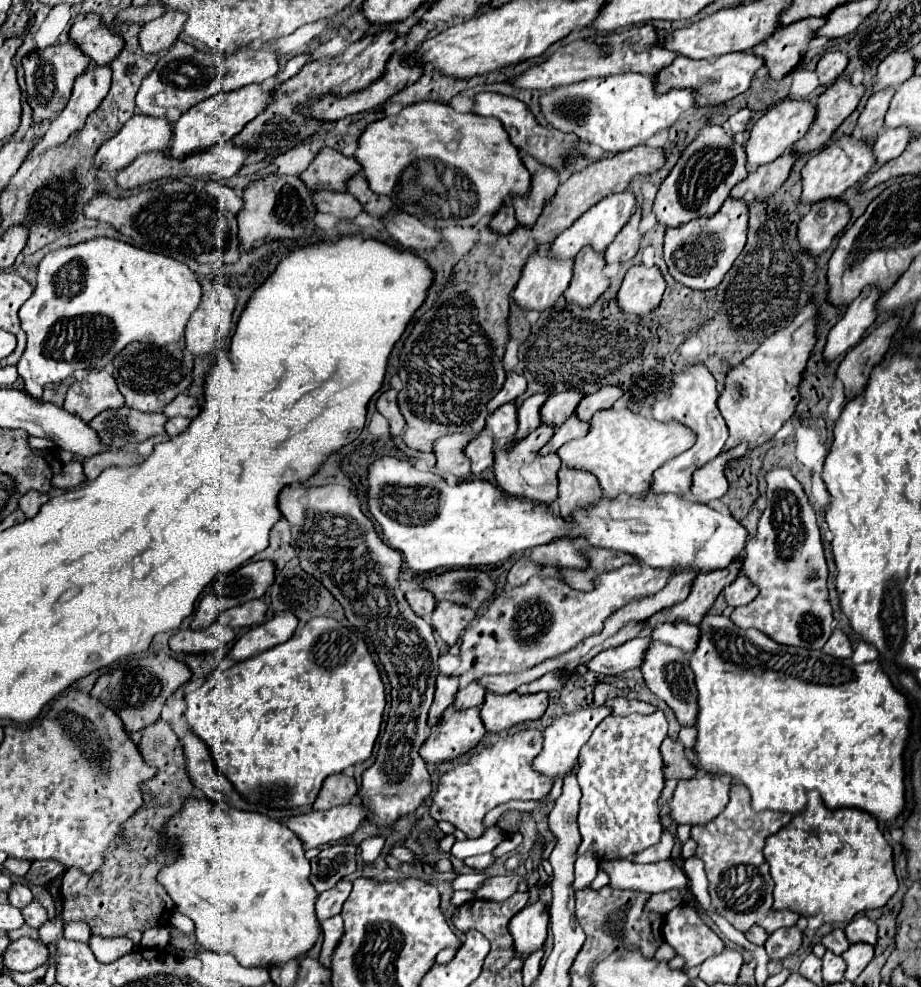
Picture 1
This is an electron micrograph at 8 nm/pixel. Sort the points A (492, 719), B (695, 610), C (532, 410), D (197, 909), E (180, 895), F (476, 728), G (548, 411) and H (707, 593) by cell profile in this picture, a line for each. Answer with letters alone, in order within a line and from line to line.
A
B H
C
D E
F
G

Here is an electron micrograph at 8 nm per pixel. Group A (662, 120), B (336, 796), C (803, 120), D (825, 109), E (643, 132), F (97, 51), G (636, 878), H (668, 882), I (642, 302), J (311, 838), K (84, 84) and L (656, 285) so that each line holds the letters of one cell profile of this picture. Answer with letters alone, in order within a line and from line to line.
A E
B
C
D
F
G H
I L
J
K

